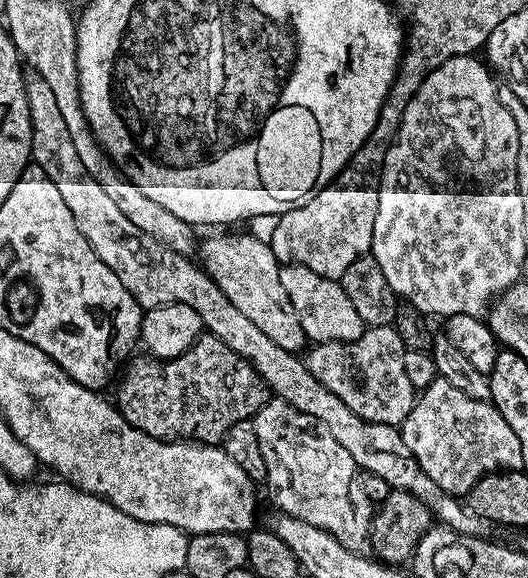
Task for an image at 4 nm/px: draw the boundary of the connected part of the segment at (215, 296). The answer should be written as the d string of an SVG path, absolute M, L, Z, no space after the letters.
M32 73L26 74L24 81L27 109L31 119L31 149L29 153L35 167L37 163L36 170L43 173L46 179L50 179L55 185L55 189L59 189L59 197L63 197L67 209L71 209L71 217L77 228L83 233L83 237L87 237L91 249L95 249L95 253L113 270L115 277L119 277L119 281L123 281L127 293L131 293L131 297L135 297L135 301L142 309L168 303L191 305L191 309L195 309L195 313L199 313L202 328L208 334L214 335L219 341L223 341L223 345L227 345L235 353L239 353L239 357L254 364L257 375L276 398L287 401L287 405L299 409L299 413L307 413L315 421L319 421L323 427L326 427L329 430L329 435L335 437L335 441L339 441L339 445L343 445L343 449L347 449L347 453L351 453L351 457L361 471L370 471L383 477L383 481L387 481L387 485L394 491L409 491L415 498L422 499L444 526L457 531L458 534L474 536L486 534L487 524L484 519L466 509L458 496L448 495L446 491L439 489L439 485L435 485L435 481L422 477L415 457L411 453L411 449L407 449L407 441L403 441L397 427L372 423L351 413L351 409L347 409L347 405L343 405L343 401L339 401L339 397L335 397L305 368L304 358L300 354L275 345L275 341L271 341L271 337L267 337L267 333L259 333L259 328L242 311L235 309L235 305L231 305L231 301L227 301L227 297L221 292L219 285L215 285L213 278L206 275L196 262L190 261L184 255L176 255L171 249L159 245L159 241L155 241L151 237L143 235L139 229L135 229L135 225L131 225L131 221L127 221L127 217L123 217L123 213L119 213L115 201L111 201L111 197L107 197L107 193L103 193L103 185L99 185L85 174L83 161L79 161L79 153L75 153L75 143L71 141L71 135L67 133L67 123L63 121L63 115L59 113L59 105L56 104L55 97L47 86L47 81L43 81L41 77Z

